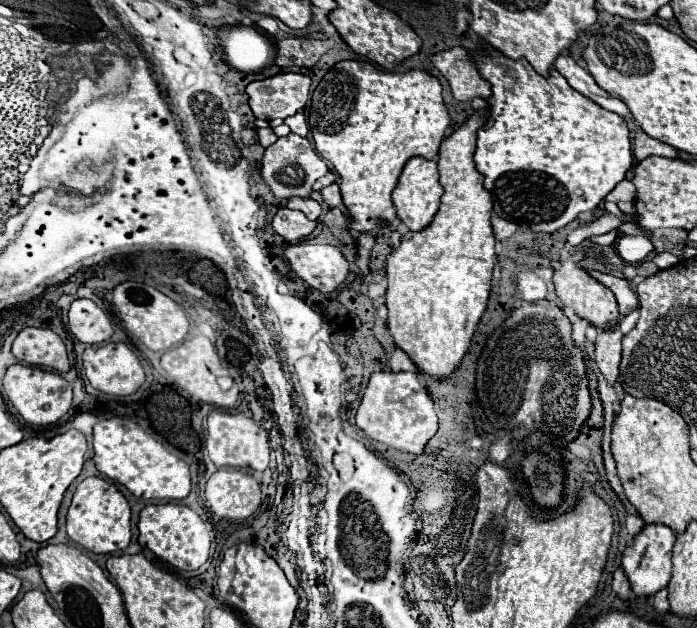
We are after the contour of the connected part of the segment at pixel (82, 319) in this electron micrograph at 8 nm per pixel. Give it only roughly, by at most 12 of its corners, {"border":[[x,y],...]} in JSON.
{"border":[[75,300],[67,326],[83,344],[113,336],[109,316],[93,300]]}

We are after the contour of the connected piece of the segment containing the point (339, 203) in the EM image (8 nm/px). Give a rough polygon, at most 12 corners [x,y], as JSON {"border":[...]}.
{"border":[[331,184],[321,190],[325,204],[341,208],[347,214],[339,186]]}

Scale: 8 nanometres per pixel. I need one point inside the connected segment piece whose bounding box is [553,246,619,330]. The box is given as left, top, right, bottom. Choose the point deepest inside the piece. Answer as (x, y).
(589, 300)

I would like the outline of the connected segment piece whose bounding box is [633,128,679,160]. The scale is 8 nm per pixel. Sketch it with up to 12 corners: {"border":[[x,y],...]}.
{"border":[[641,128],[635,130],[633,156],[679,158],[679,152]]}

